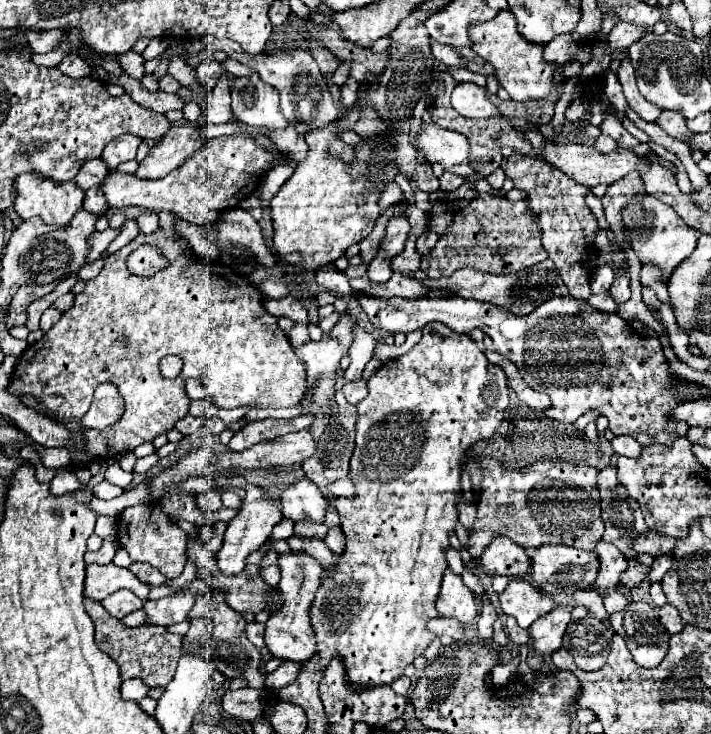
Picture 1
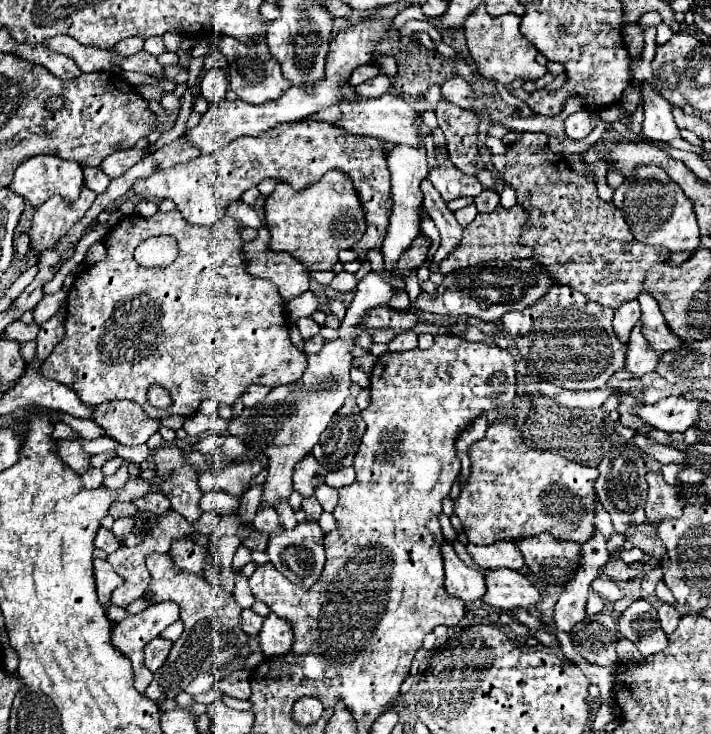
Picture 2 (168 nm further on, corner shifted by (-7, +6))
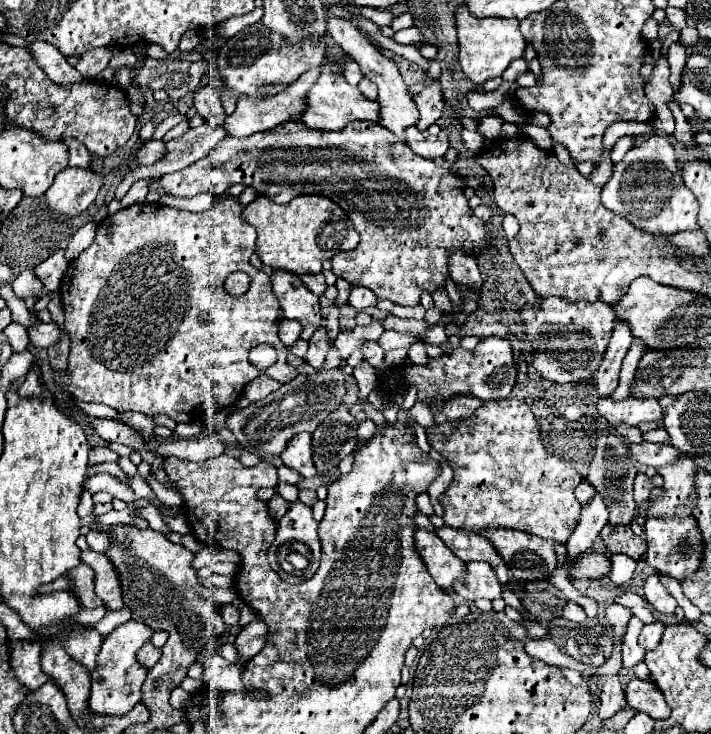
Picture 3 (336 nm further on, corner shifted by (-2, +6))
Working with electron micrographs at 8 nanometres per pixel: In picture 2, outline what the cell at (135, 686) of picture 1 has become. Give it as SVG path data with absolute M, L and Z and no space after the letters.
M162 601L162 603L154 603L150 605L148 609L144 609L142 613L136 613L136 615L128 615L124 621L116 623L114 629L112 629L112 643L118 651L122 651L124 655L128 655L128 659L132 661L132 667L134 667L134 687L136 691L144 693L146 687L150 685L152 681L152 673L146 669L144 665L144 657L142 657L142 647L152 641L154 637L158 637L168 625L172 625L180 615L180 607L174 603L174 601Z

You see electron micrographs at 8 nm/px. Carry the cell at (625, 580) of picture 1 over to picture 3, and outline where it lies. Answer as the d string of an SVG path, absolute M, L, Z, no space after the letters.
M583 553L569 569L571 579L601 579L609 573L611 561L601 553Z

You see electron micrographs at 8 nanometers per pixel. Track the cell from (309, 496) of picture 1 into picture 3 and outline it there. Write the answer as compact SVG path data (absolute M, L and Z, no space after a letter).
M299 433L291 437L291 441L287 443L287 449L281 453L281 459L283 459L283 465L299 471L305 479L315 477L317 469L311 459L311 433Z

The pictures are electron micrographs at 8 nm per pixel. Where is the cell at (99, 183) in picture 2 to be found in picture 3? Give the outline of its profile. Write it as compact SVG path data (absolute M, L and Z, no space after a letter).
M63 139L63 143L69 147L69 165L71 167L89 167L89 151L83 143L79 143L77 139Z

